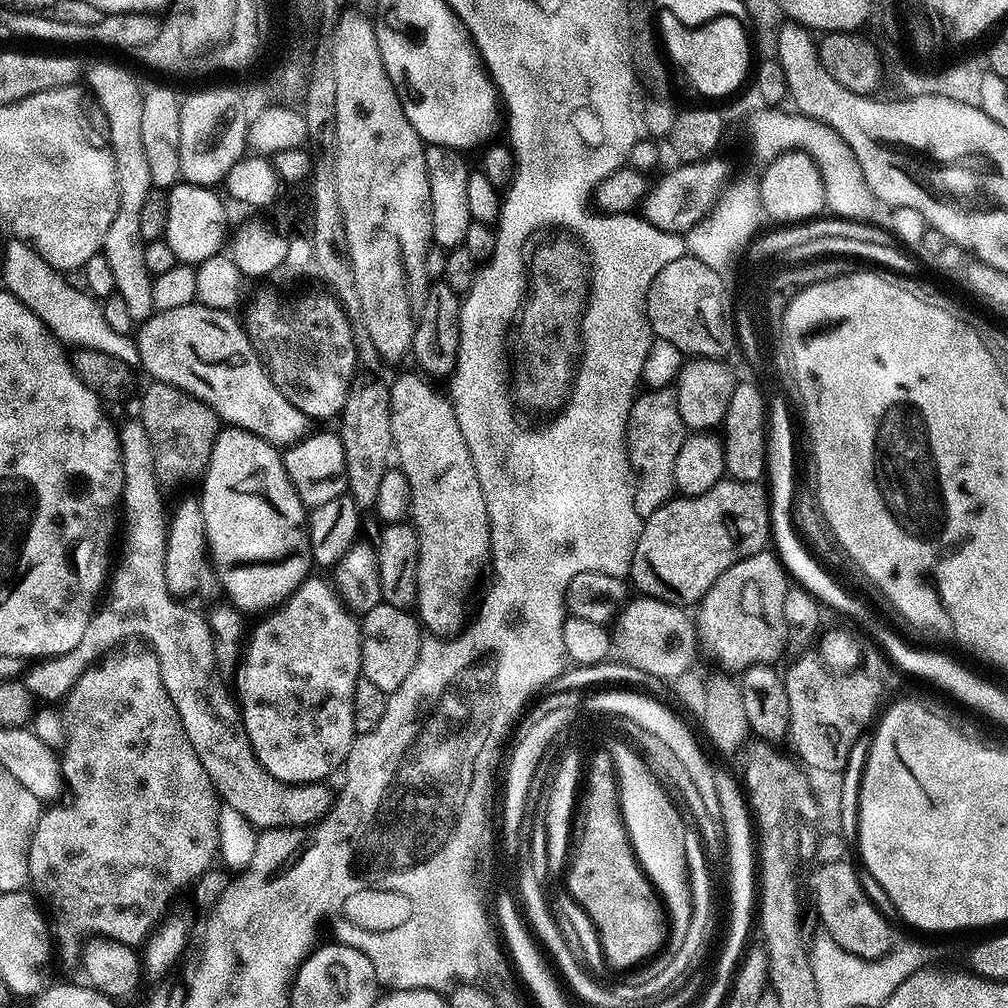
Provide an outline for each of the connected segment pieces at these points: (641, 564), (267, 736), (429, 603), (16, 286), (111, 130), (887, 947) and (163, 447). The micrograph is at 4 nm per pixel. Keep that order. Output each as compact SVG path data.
M725 478L702 496L669 500L641 523L630 580L645 597L695 605L730 566L765 551L769 544L770 496L765 485Z
M316 574L309 575L308 579L301 582L283 604L276 605L256 624L256 629L250 631L246 636L246 643L242 648L242 655L236 665L234 680L234 696L238 701L240 709L240 721L244 723L246 734L250 738L250 746L258 758L261 766L269 772L276 780L284 784L319 784L327 781L328 775L335 768L345 767L348 755L352 749L352 742L358 733L354 726L354 692L356 684L362 679L360 663L362 662L362 638L360 637L360 620L350 611L344 603L344 597L336 590L331 583L319 580Z
M408 372L405 376L400 376L397 380L391 381L390 406L392 413L390 414L390 422L392 423L392 446L394 449L395 459L398 461L400 471L406 474L406 482L410 482L410 498L412 506L410 509L410 523L416 529L420 545L418 546L418 590L416 591L415 611L418 613L418 619L425 629L428 628L433 637L451 638L461 631L466 624L466 616L464 620L464 595L472 588L472 583L480 576L480 571L485 571L486 565L490 560L492 551L492 535L490 534L490 518L486 510L486 498L482 498L482 486L478 482L478 474L474 470L474 458L470 454L470 446L466 446L466 438L462 438L462 426L458 426L458 418L454 412L454 406L451 399L447 395L444 396L435 388L431 379L425 378L423 375L415 376L414 373Z
M15 238L9 241L4 248L3 287L11 296L22 301L51 330L57 340L76 348L102 350L129 366L139 365L140 355L135 339L114 334L114 330L110 330L99 299L88 292L74 290L66 282L65 273L47 264L25 241Z
M96 64L87 69L88 88L96 95L100 108L104 111L104 120L108 123L108 140L114 162L116 163L116 177L118 178L118 214L114 214L114 222L110 222L110 230L106 230L106 238L102 253L111 273L114 274L115 295L126 302L130 310L130 318L137 322L149 320L153 312L157 311L154 304L154 290L152 289L153 275L146 270L146 241L142 238L140 225L140 211L146 203L146 194L154 191L151 182L150 165L146 158L146 151L142 144L142 112L145 93L140 84L124 68L116 64Z
M847 859L823 864L817 867L812 876L812 892L816 895L816 912L820 915L819 927L843 950L869 962L879 962L893 951L893 925L866 898L866 890L862 890L862 882L858 882L858 871L848 865Z
M149 383L140 400L138 419L150 434L156 449L156 474L176 480L179 476L199 477L210 462L214 442L218 438L222 421L206 402L191 396L173 384Z

